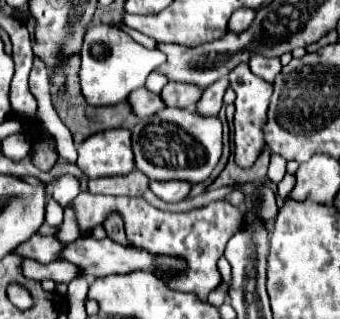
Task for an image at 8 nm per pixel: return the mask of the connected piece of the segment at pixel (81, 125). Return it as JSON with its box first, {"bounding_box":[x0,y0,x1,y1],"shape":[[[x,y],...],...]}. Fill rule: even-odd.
{"bounding_box":[54,52,136,146],"shape":[[[76,52],[76,56],[68,56],[66,64],[64,64],[64,74],[66,74],[66,82],[64,86],[60,86],[56,90],[56,96],[54,96],[54,108],[58,110],[60,114],[60,120],[68,126],[68,130],[72,132],[72,138],[74,138],[74,144],[80,146],[82,140],[86,140],[88,136],[96,134],[96,132],[104,132],[108,128],[128,128],[132,130],[134,124],[136,124],[136,116],[132,114],[130,106],[128,104],[114,104],[112,108],[96,108],[96,106],[88,106],[84,96],[80,94],[80,84],[78,84],[78,68],[80,68],[80,54]]]}

